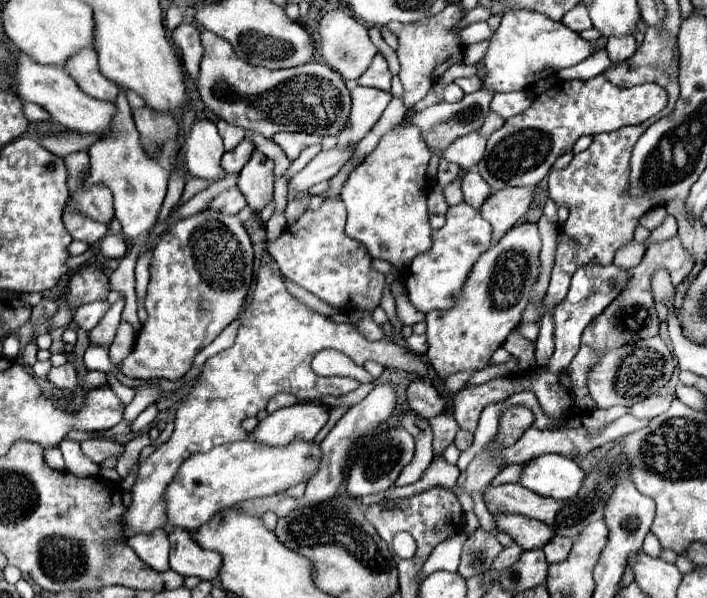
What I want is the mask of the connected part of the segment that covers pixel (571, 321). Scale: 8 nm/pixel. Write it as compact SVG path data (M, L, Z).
M587 263L585 267L577 269L577 273L571 279L571 287L567 297L553 309L553 321L555 321L555 353L549 361L549 365L543 368L537 368L535 373L530 375L536 378L544 371L551 373L561 373L563 369L569 367L571 359L575 357L579 349L579 339L583 329L597 317L601 315L607 305L611 305L613 299L621 295L621 291L627 287L629 281L629 271L617 267L617 265L597 265L597 263Z

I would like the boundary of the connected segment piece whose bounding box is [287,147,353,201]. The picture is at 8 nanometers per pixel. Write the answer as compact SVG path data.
M337 147L329 151L321 151L303 171L291 177L287 201L293 201L299 193L309 193L309 189L321 181L329 181L349 161L351 153L353 151L337 149Z

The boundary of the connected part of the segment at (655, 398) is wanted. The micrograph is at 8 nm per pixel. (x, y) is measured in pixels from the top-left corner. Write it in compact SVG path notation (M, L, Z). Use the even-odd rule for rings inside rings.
M667 393L667 395L651 395L645 401L637 403L631 407L631 415L641 417L641 419L653 419L661 413L665 413L665 409L669 409L671 401L675 399L675 393Z

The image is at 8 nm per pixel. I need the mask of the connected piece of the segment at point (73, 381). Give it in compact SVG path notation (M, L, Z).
M67 361L67 363L61 365L61 367L53 367L53 369L49 371L47 379L49 379L55 387L59 387L59 389L63 389L63 391L75 391L75 389L77 389L77 371L75 371L75 367L71 365L71 361Z

